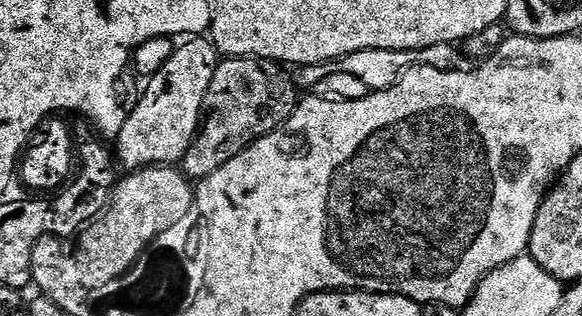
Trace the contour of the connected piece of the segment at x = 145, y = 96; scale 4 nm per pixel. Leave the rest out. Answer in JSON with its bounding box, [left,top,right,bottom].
[117,35,221,170]

